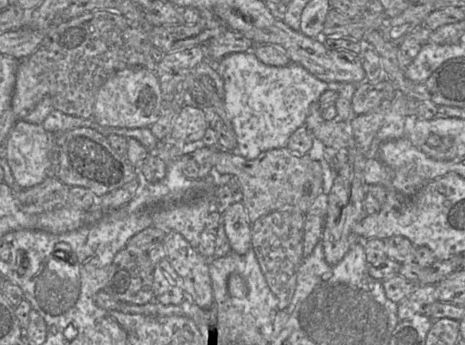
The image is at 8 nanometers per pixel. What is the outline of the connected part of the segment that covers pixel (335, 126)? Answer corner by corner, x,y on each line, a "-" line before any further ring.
319,101
310,105
305,126
314,138
328,148
341,149
351,146
352,132
349,121
335,123
325,120
321,113

